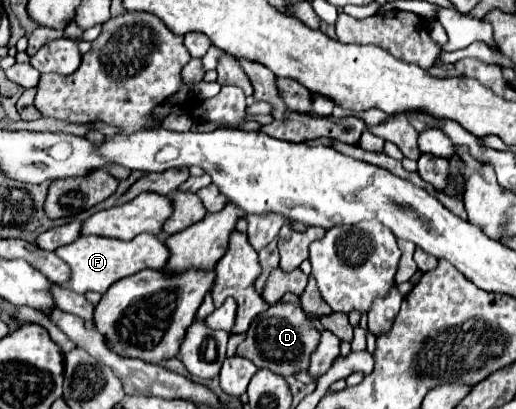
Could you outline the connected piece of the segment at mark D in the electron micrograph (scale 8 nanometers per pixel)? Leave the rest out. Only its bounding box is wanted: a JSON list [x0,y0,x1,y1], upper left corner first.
[236,303,320,377]

